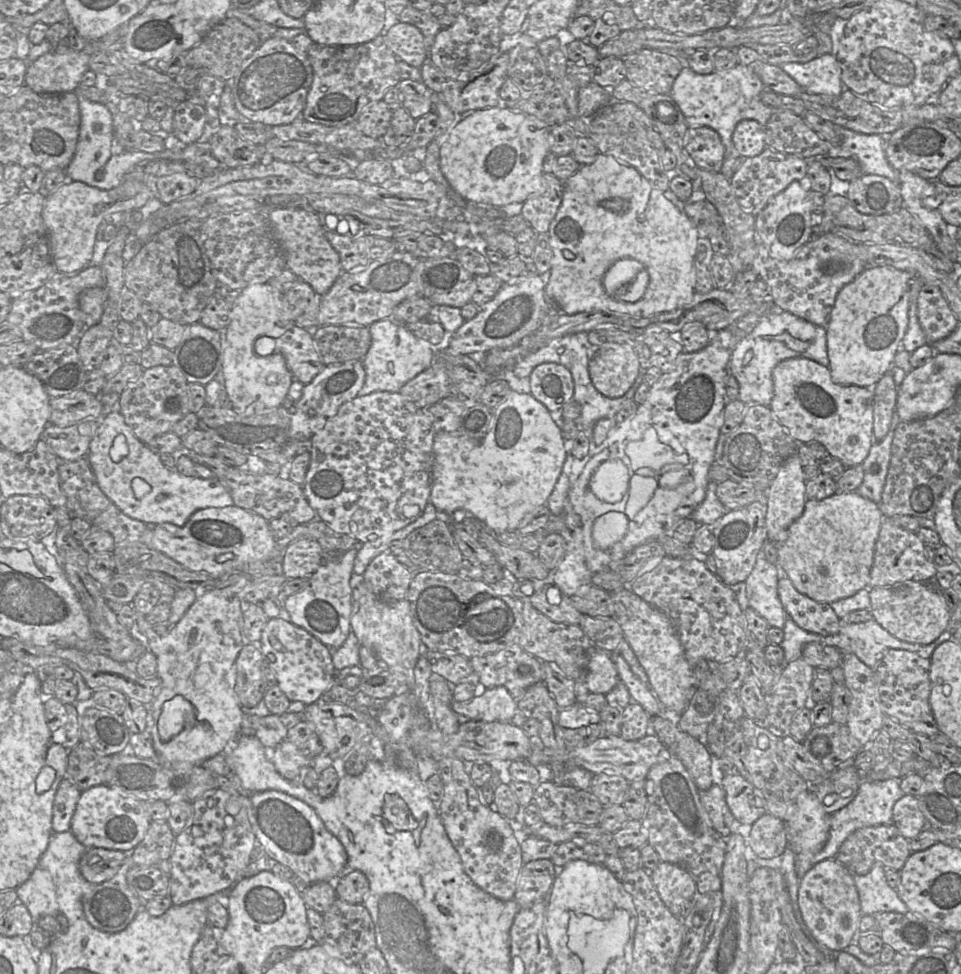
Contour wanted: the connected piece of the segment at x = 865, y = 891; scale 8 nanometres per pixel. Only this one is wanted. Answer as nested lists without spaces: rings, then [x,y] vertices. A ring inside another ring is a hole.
[[[875,864],[865,875],[851,873],[863,915],[876,915],[881,912],[906,914],[909,911],[897,891],[888,885],[885,872],[885,866]]]

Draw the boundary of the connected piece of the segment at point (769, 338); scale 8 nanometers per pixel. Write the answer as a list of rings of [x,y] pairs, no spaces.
[[[779,310],[779,313],[771,313],[764,317],[753,331],[732,351],[730,359],[730,375],[733,375],[739,384],[738,400],[746,405],[763,405],[769,407],[774,396],[774,384],[772,378],[774,368],[779,362],[796,357],[811,359],[829,368],[827,327],[817,326],[783,310]]]

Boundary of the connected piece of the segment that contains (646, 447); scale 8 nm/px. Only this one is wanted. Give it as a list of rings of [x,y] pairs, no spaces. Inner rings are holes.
[[[654,427],[648,428],[640,440],[629,442],[625,453],[633,470],[650,468],[657,473],[666,464],[689,463],[688,454],[676,454],[671,447],[659,441]]]

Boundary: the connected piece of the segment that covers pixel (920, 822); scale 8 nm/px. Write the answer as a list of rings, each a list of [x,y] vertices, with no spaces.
[[[904,795],[893,808],[893,823],[907,839],[915,838],[925,825],[925,817],[919,802],[912,795]]]

